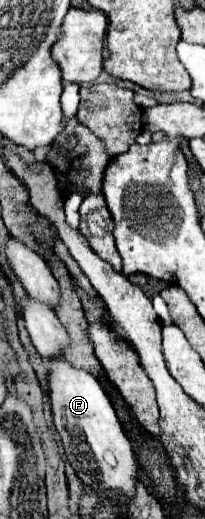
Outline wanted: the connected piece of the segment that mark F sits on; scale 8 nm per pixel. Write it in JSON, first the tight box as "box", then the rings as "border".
{"box":[47,356,137,496],"border":[[[61,356],[51,358],[47,362],[49,362],[47,384],[53,424],[61,436],[65,456],[75,468],[79,480],[97,492],[117,490],[127,496],[133,496],[137,480],[135,454],[129,438],[125,436],[119,424],[115,408],[107,398],[105,390],[101,388],[99,380],[91,372],[69,364]]]}

